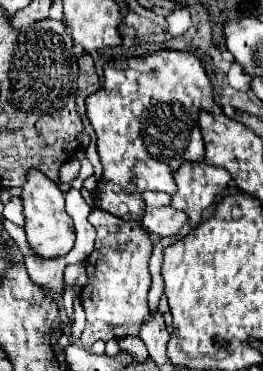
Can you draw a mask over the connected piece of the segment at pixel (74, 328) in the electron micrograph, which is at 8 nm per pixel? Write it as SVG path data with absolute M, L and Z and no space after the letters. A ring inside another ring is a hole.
M77 297L73 303L74 319L71 325L71 335L74 342L80 340L86 324L85 311L83 309L80 297Z

